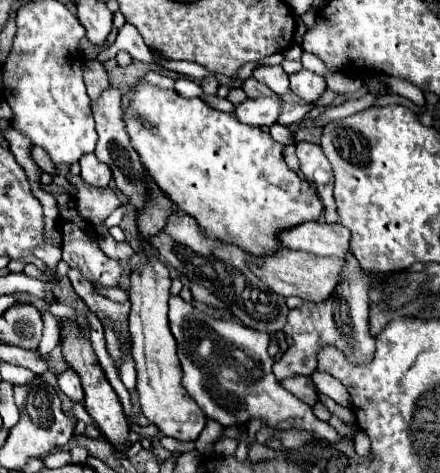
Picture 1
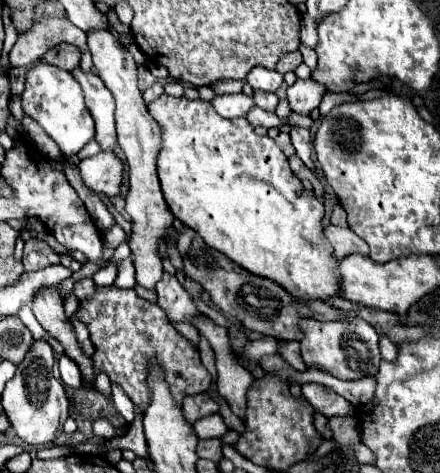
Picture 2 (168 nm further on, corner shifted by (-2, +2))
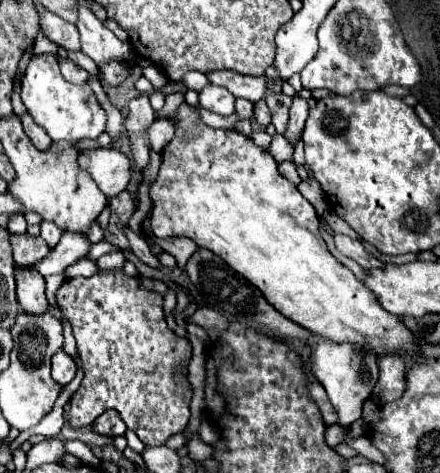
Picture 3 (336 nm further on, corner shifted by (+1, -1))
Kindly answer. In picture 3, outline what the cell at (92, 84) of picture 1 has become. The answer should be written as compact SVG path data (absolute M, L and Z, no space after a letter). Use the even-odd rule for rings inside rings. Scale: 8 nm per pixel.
M45 11L41 15L41 31L45 33L45 37L51 43L55 43L67 51L81 51L77 27L73 23L59 19L54 13Z

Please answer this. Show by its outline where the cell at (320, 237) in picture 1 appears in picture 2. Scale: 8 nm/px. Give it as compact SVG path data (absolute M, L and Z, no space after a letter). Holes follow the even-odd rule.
M328 226L326 230L328 242L334 246L334 254L338 260L350 256L350 254L362 254L368 256L368 244L356 236L350 228L340 228L340 226Z

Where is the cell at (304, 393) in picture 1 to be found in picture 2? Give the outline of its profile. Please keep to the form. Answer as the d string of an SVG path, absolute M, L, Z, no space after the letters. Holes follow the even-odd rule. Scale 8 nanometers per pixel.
M302 384L302 394L304 398L316 408L316 412L324 414L326 418L332 416L348 416L354 412L352 404L344 400L340 394L330 390L328 386L322 384Z

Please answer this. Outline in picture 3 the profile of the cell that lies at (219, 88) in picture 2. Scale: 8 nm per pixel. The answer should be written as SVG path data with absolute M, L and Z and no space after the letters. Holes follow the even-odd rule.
M189 71L189 73L185 75L185 81L183 81L183 85L185 85L187 89L201 91L203 87L211 85L211 81L209 81L209 77L207 77L205 73L199 73L199 71Z

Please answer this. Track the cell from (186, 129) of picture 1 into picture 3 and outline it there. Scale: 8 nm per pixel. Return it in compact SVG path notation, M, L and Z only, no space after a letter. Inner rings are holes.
M183 103L167 119L175 125L175 137L163 149L159 175L149 191L155 205L151 215L151 229L155 237L183 235L193 239L199 247L211 249L227 265L237 269L237 273L257 285L279 313L321 337L335 343L351 341L357 345L369 345L369 349L377 355L415 355L409 329L405 329L395 315L381 309L373 293L369 293L369 289L329 253L323 237L319 237L319 219L313 205L307 199L303 203L303 195L297 187L281 177L277 161L269 151L257 147L251 137L235 129L213 129L205 125L197 107L189 103Z

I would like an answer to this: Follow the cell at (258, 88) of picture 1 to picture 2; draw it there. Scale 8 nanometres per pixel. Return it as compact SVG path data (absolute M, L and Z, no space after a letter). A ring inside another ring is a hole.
M256 90L252 98L254 98L254 104L256 104L258 108L268 110L268 112L274 112L276 106L278 106L278 96L276 96L276 94L268 94L268 92Z

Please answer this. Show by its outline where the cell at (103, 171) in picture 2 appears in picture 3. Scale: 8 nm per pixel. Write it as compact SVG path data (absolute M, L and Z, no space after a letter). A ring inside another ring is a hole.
M89 149L79 155L79 165L107 197L117 197L131 179L131 161L115 149Z

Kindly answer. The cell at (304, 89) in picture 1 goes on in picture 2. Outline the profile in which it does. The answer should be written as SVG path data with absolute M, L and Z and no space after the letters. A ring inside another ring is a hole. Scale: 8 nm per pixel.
M296 80L294 86L288 88L288 102L292 112L308 116L314 108L318 108L322 96L324 96L324 86L320 86L318 82L308 80Z

